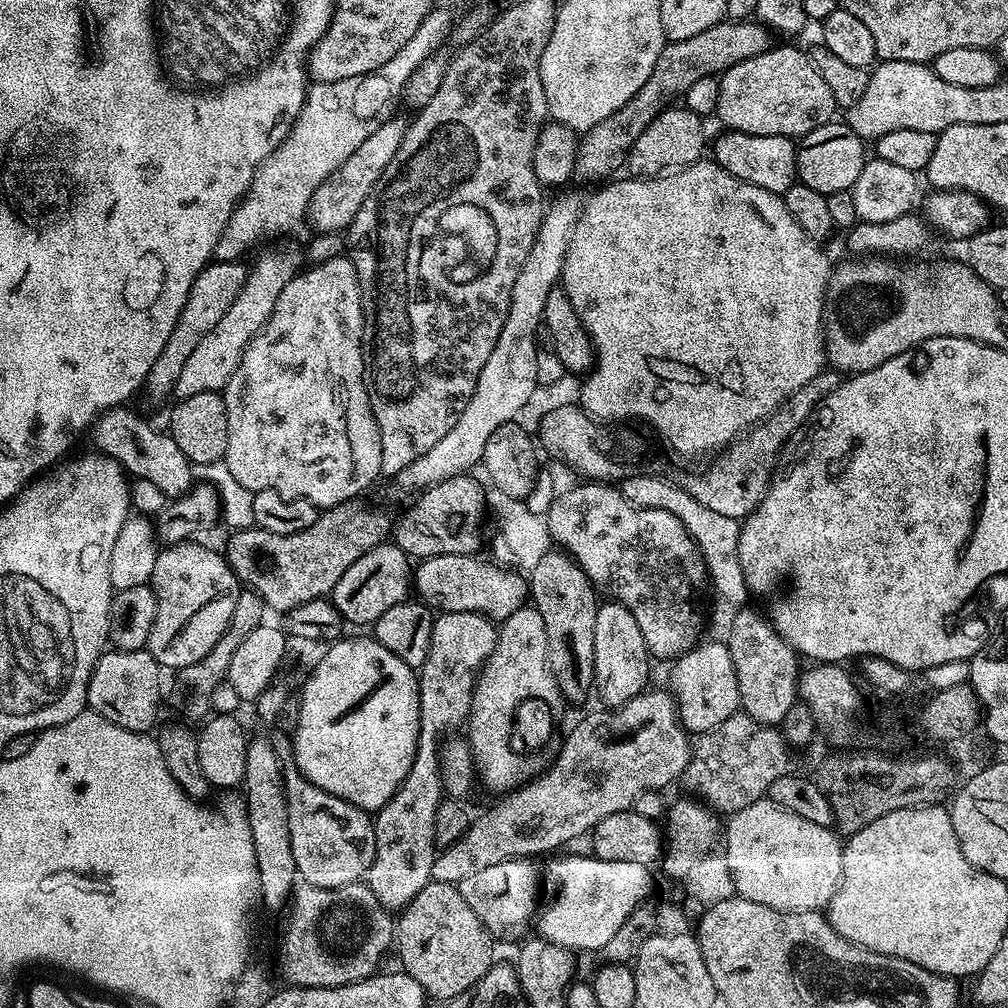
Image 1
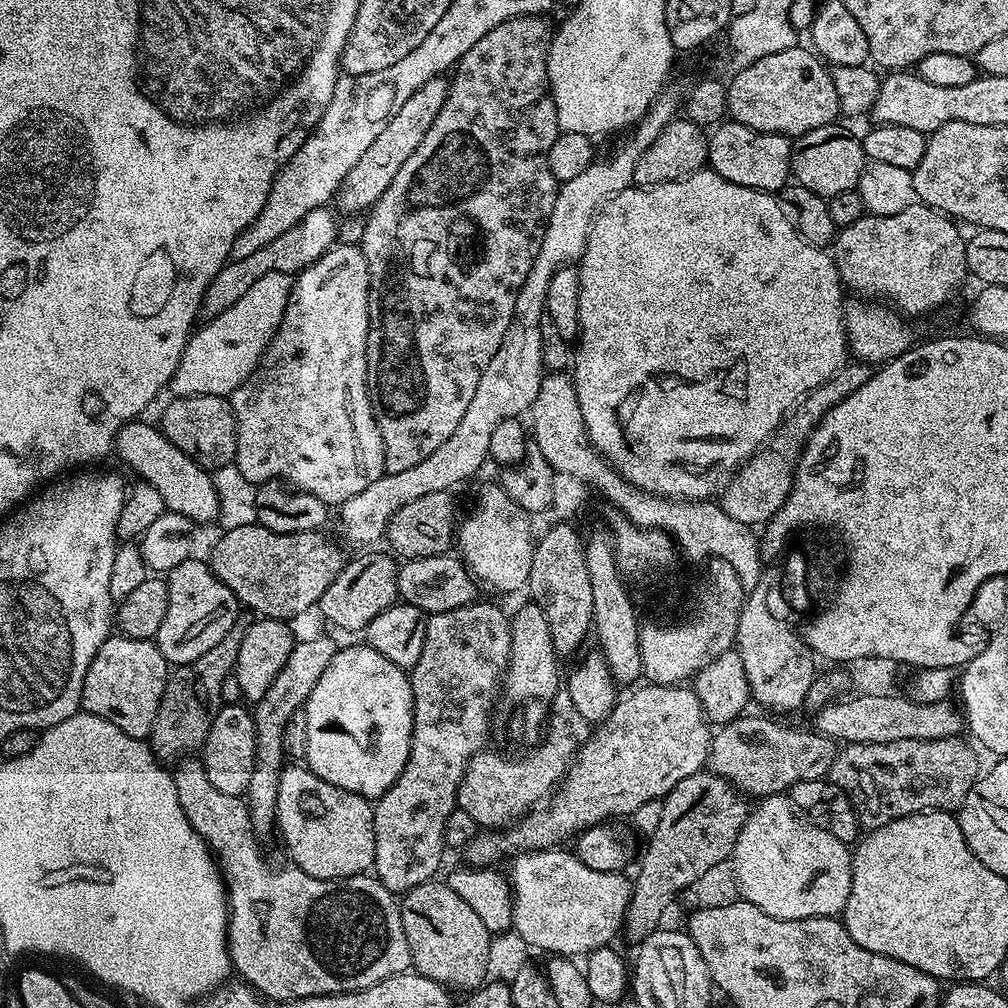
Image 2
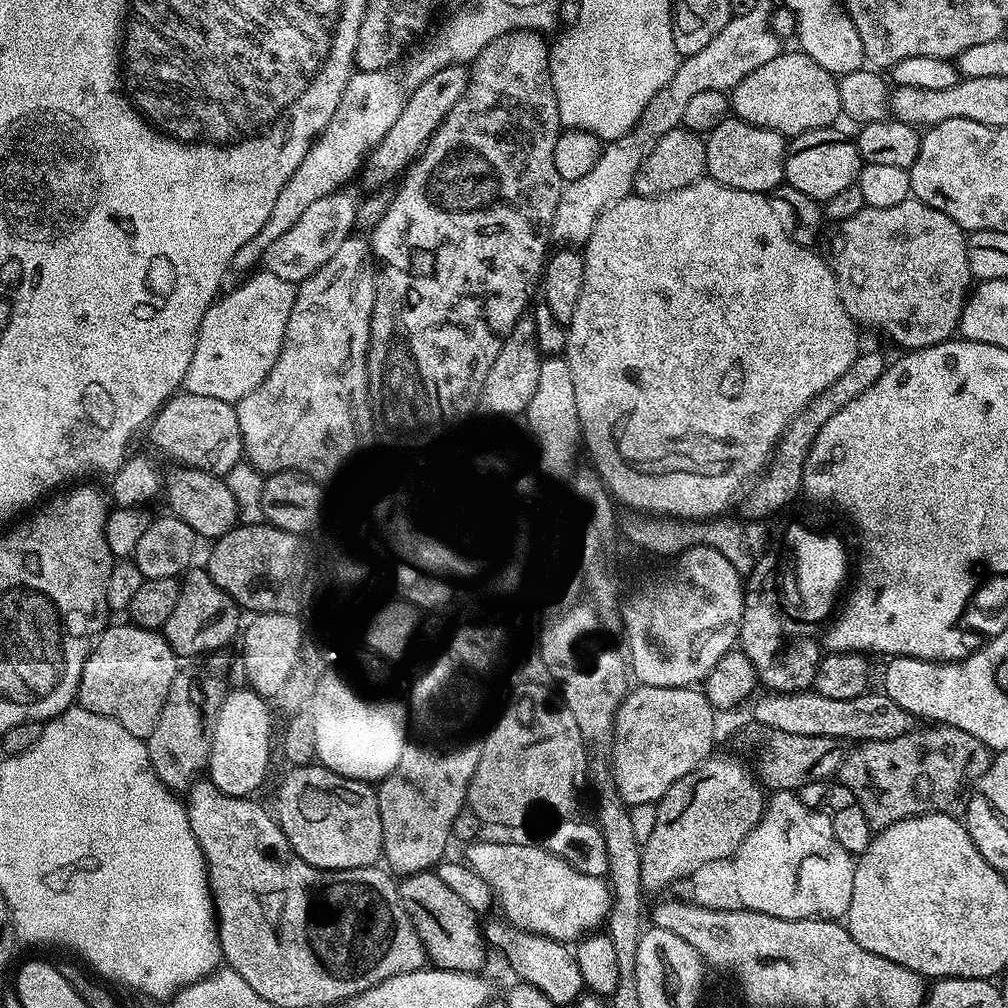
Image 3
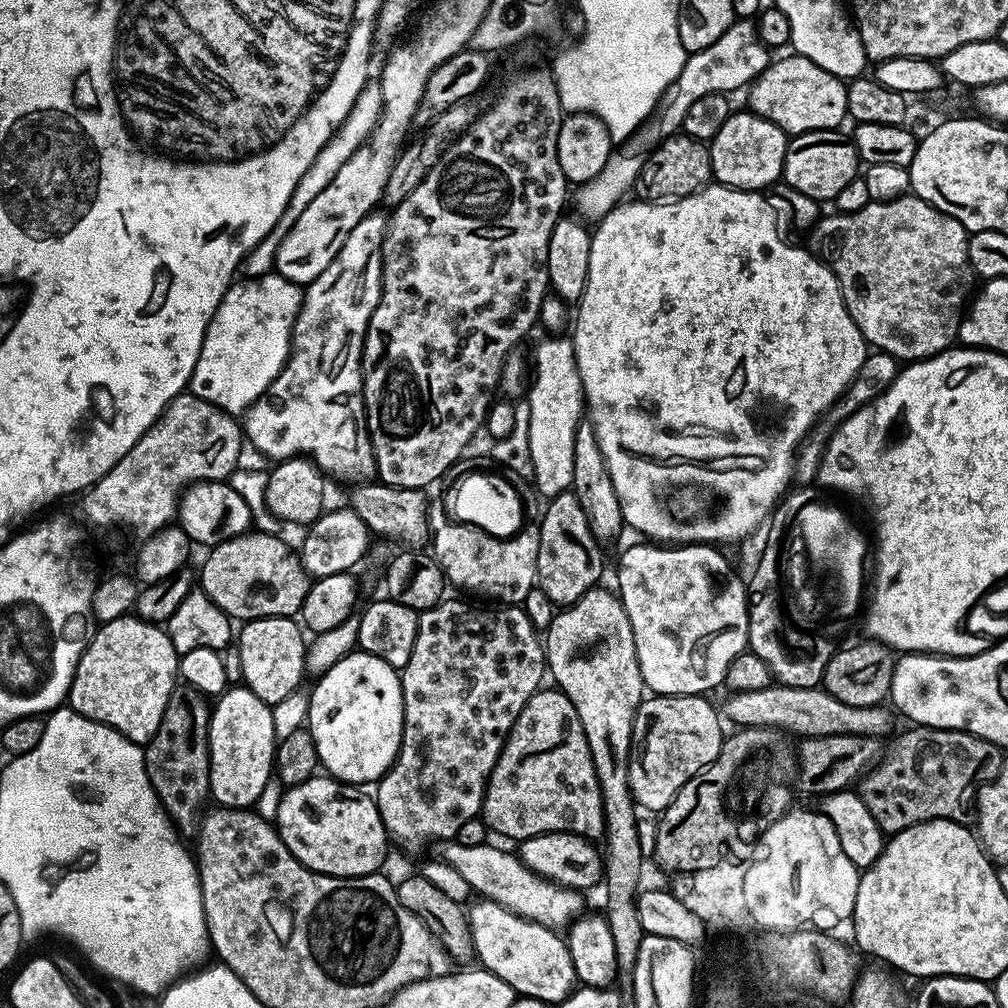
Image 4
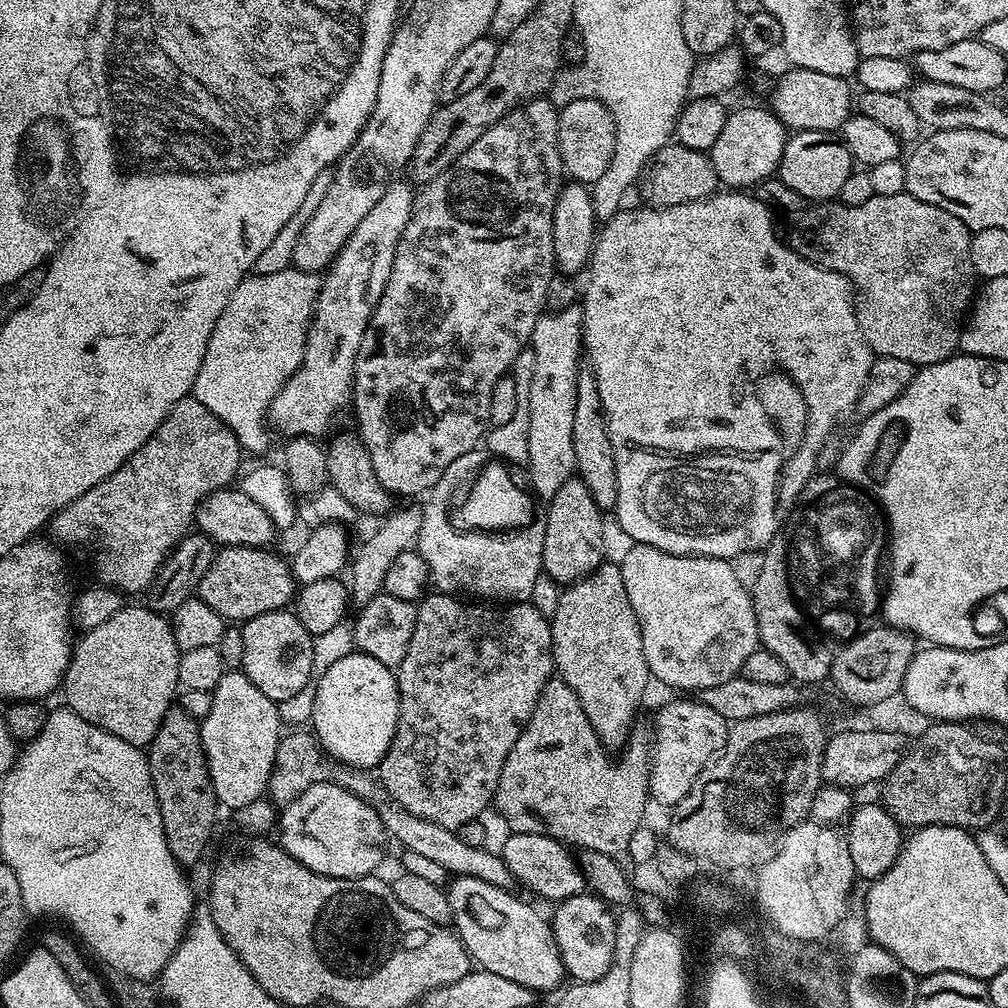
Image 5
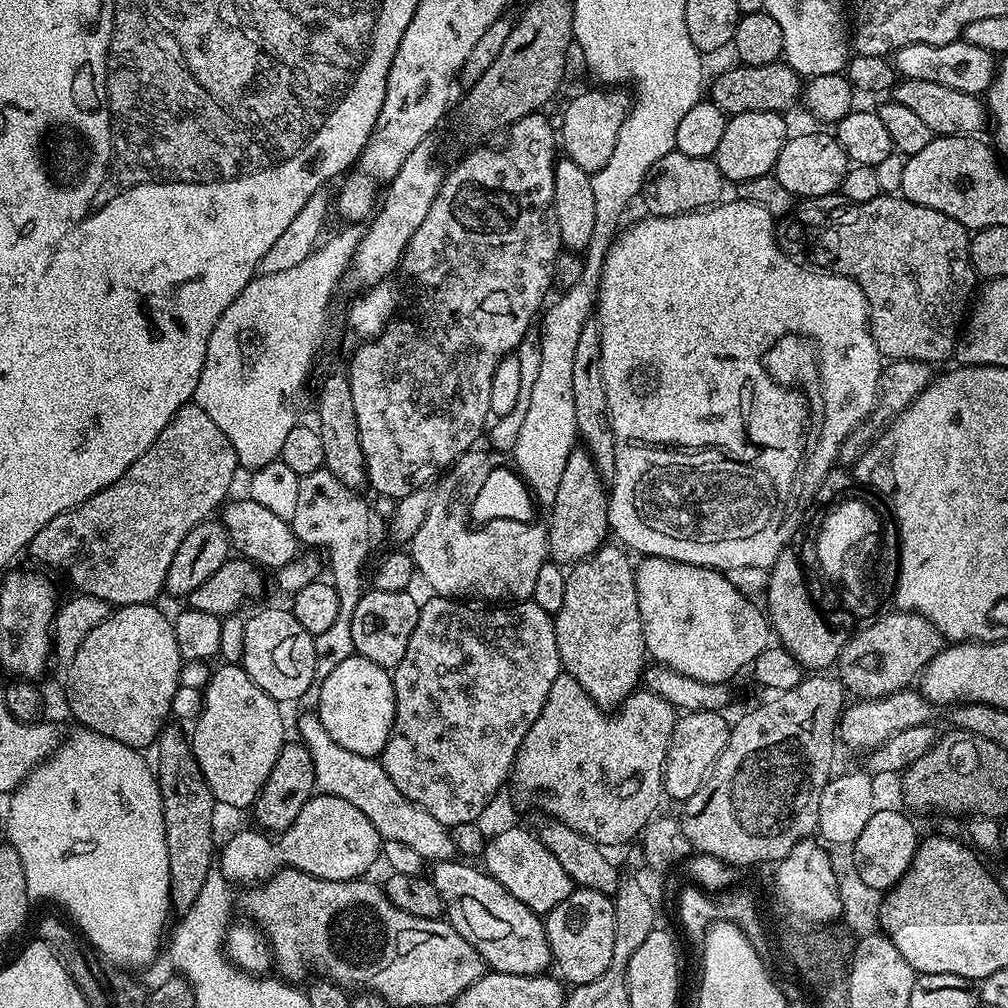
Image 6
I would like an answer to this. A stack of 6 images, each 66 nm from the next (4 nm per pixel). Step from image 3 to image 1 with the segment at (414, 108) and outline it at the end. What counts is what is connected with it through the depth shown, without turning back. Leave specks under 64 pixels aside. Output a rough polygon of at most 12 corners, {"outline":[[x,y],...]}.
{"outline":[[393,116],[318,190],[317,233],[352,223],[395,160],[407,125]]}

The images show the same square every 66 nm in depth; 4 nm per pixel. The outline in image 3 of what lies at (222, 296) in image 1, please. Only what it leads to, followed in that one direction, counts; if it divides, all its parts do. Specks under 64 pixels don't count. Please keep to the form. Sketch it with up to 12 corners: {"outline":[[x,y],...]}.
{"outline":[[347,190],[318,198],[266,250],[265,272],[299,285],[356,228]]}

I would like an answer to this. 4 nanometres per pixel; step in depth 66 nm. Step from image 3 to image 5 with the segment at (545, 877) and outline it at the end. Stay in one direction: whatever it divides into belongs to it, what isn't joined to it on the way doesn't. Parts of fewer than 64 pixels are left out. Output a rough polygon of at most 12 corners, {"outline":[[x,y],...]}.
{"outline":[[387,798],[384,831],[449,874],[511,889],[503,855],[466,846],[453,829]]}

